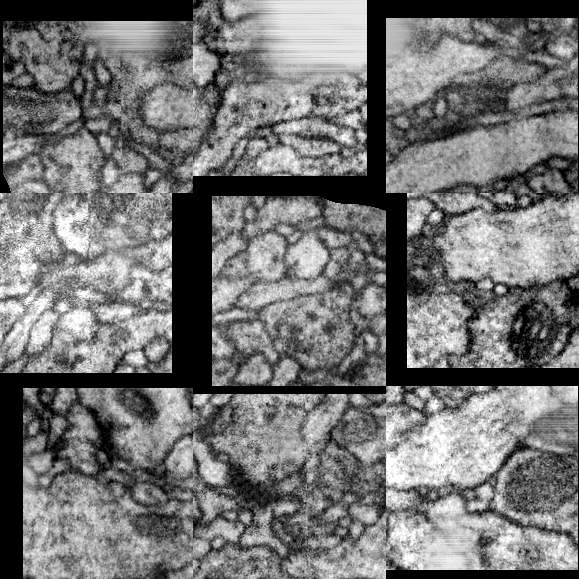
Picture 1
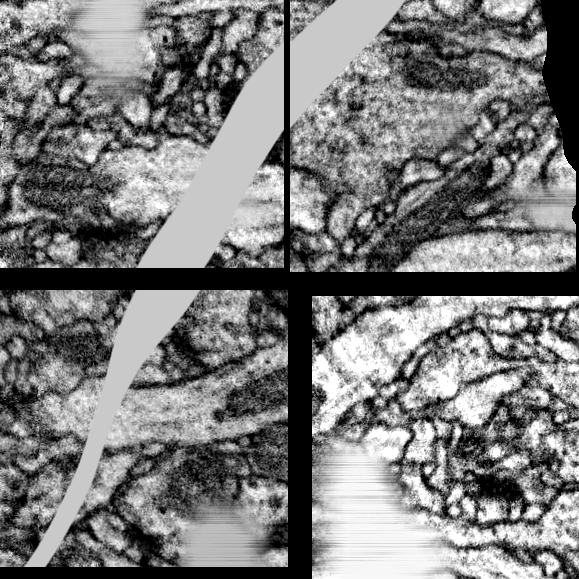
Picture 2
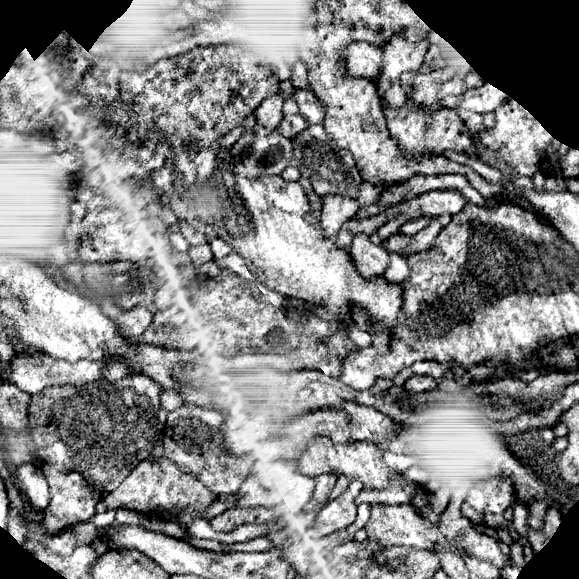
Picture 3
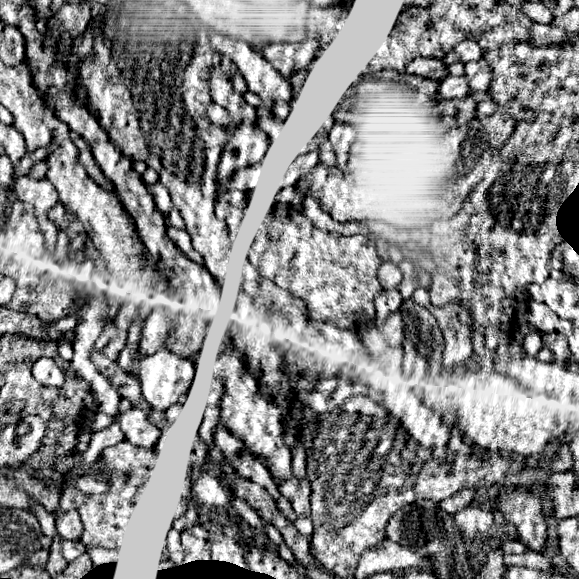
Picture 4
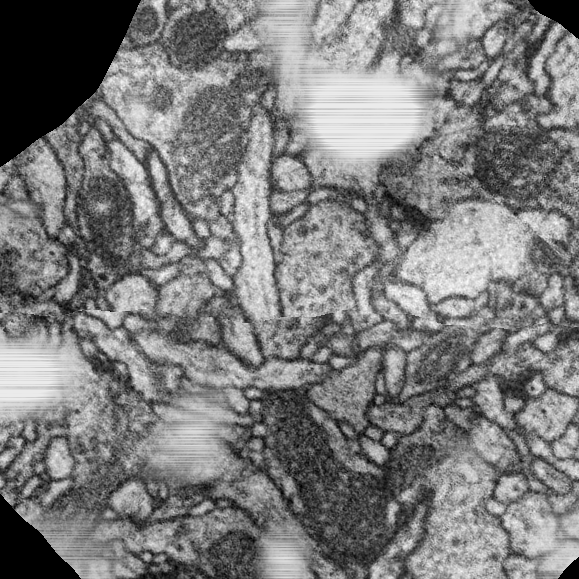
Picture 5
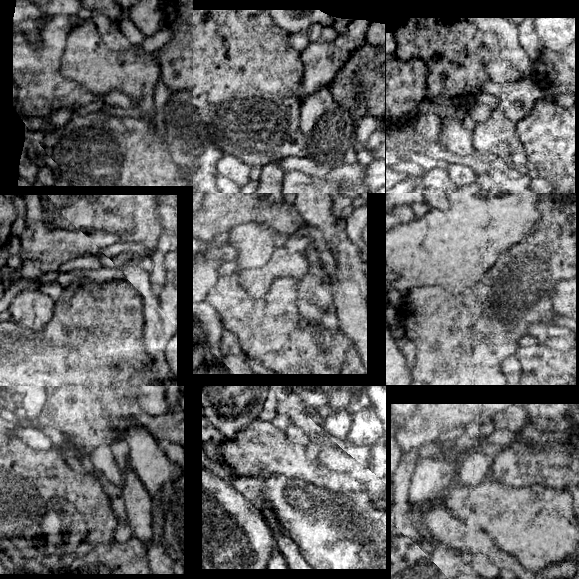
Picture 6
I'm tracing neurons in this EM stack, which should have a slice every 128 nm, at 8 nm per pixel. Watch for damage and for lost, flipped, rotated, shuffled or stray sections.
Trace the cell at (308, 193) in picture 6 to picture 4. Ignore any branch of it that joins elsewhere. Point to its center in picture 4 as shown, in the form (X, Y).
(262, 79)

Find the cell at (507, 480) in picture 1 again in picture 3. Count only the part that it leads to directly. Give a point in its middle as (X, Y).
(190, 432)

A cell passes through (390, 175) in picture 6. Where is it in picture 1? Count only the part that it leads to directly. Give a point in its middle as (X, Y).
(115, 312)

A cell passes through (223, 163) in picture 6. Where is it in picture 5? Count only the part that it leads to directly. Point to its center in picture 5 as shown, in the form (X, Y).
(376, 452)

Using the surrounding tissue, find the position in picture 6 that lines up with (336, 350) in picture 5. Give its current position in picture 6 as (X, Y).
(269, 243)

